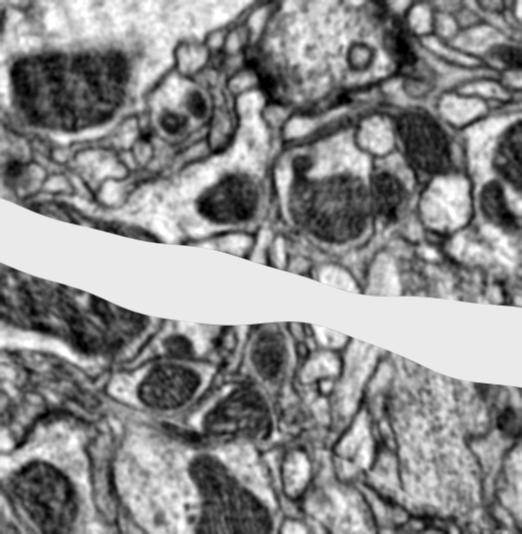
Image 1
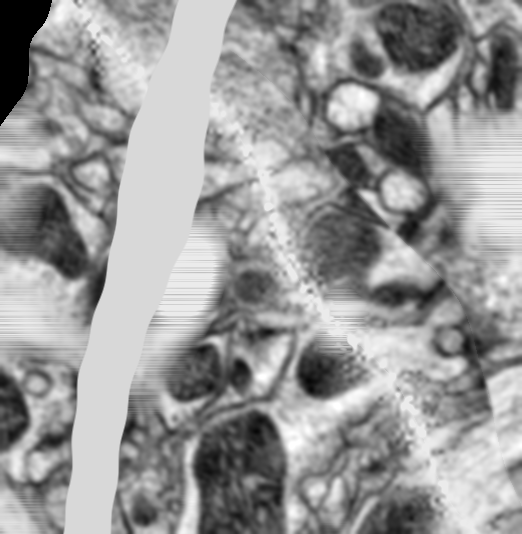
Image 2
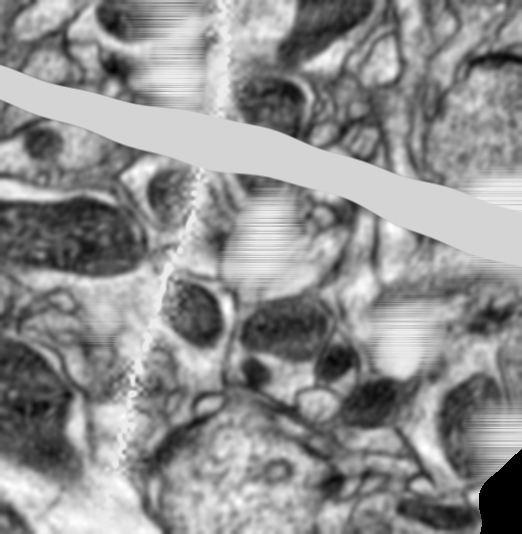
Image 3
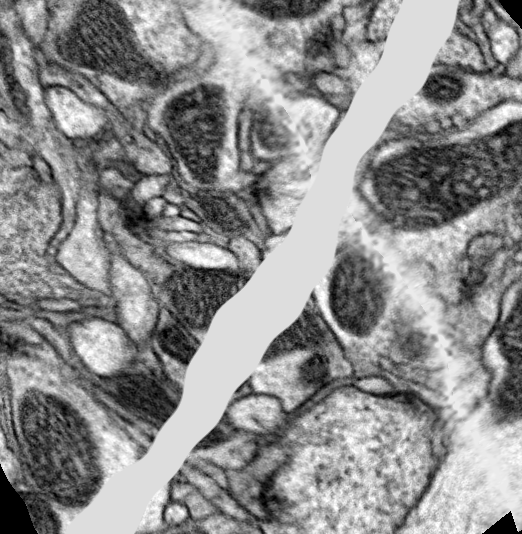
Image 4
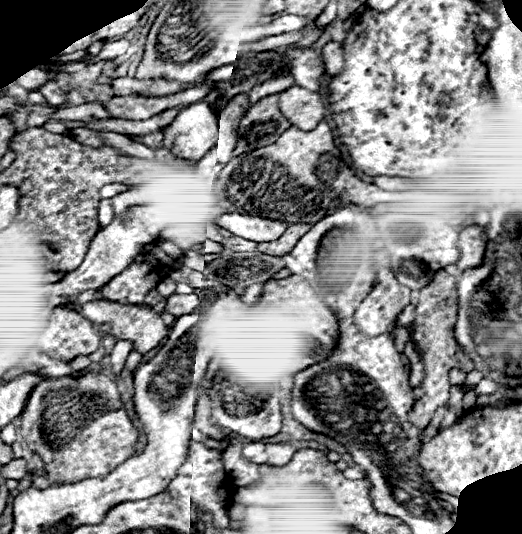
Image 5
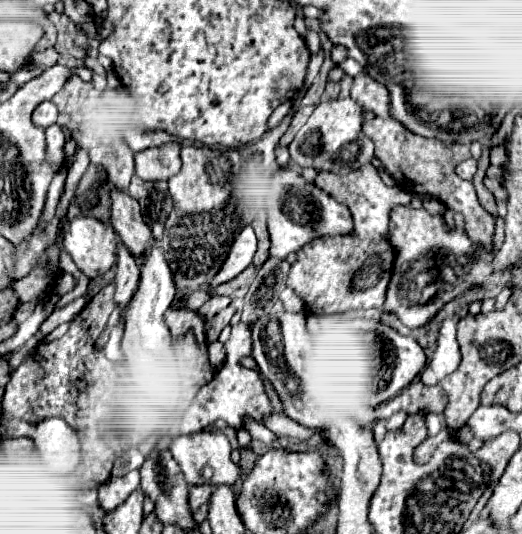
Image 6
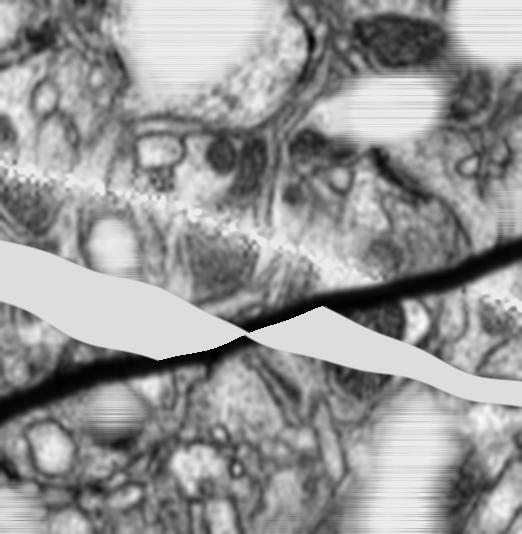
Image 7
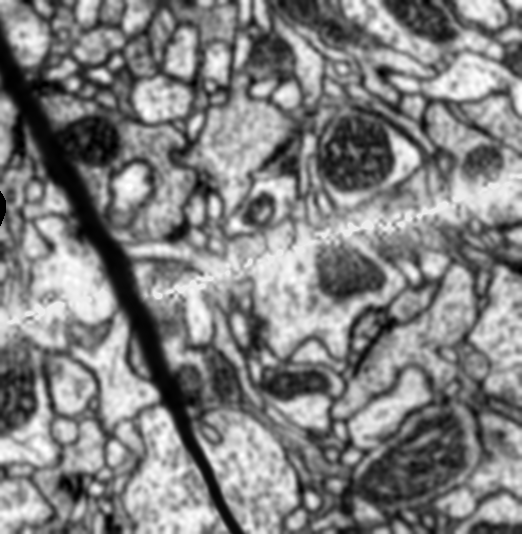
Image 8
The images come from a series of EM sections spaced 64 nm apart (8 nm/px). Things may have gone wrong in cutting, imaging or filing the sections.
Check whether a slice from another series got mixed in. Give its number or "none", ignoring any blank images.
none

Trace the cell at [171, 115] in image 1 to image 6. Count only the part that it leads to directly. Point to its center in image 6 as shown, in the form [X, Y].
[332, 141]

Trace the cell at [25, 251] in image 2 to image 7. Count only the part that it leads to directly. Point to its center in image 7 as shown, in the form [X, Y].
[285, 508]

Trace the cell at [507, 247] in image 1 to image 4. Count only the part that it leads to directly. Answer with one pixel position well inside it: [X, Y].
[54, 415]

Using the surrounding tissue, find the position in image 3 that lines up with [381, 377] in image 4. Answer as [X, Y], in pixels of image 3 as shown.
[198, 399]

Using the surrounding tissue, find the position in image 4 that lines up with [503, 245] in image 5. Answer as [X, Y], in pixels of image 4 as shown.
[502, 394]

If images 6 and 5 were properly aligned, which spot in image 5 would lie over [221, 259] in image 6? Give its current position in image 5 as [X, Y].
[249, 211]

